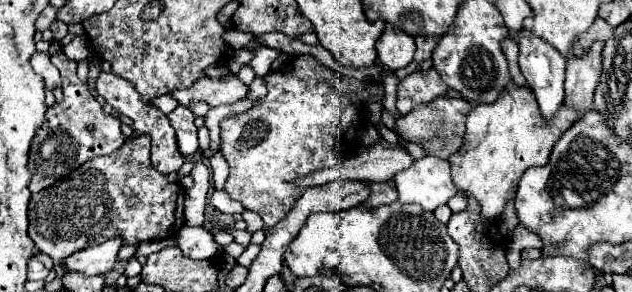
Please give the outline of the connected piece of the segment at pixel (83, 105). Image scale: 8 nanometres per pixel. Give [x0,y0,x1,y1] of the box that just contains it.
[29,51,125,193]

